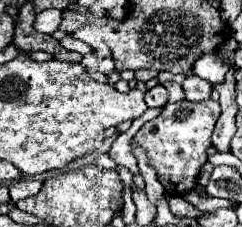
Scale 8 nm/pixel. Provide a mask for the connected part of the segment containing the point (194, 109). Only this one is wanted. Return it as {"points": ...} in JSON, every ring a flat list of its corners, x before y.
{"points":[[213,99,201,103,189,103,189,101,167,103,153,121,147,121,137,131,133,141,137,141,147,149,147,155,151,159,151,165,157,169,161,185,171,195,183,195,195,187,197,173,207,161,205,151,211,147,211,133,215,121,219,119,219,113,221,107]]}

